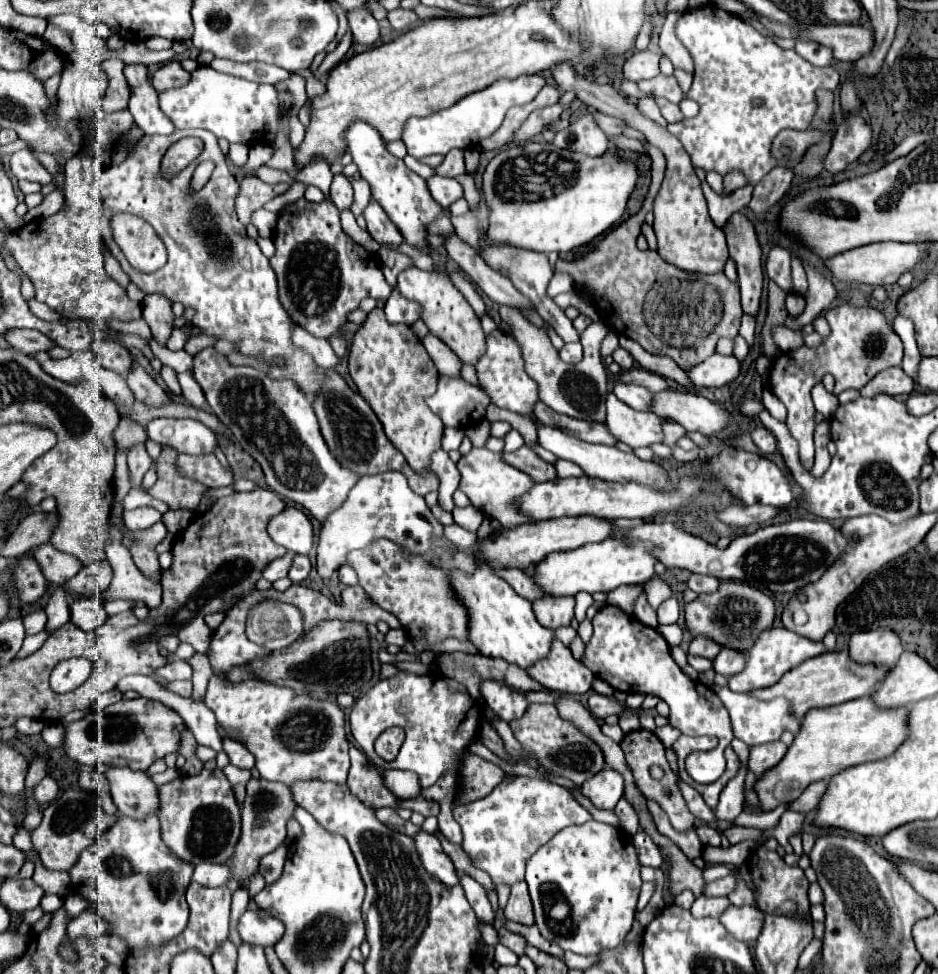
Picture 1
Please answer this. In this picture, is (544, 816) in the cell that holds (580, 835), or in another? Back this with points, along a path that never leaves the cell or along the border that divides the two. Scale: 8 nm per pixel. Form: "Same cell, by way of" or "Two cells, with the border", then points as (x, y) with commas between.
Two cells, with the border (524, 881), (526, 863), (543, 844), (546, 844), (563, 828), (581, 825), (593, 819)

